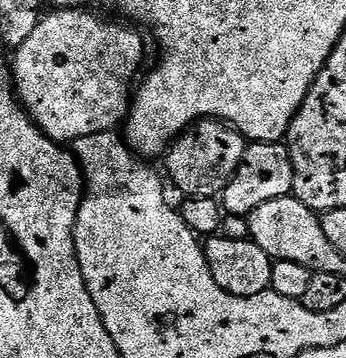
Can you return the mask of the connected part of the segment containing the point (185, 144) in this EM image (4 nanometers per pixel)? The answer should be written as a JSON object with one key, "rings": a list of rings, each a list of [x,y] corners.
{"rings":[[[198,120],[197,123],[193,124],[187,131],[185,131],[184,134],[181,136],[178,136],[176,140],[174,140],[173,145],[170,146],[164,157],[163,157],[163,163],[165,163],[164,171],[167,173],[169,171],[169,176],[171,179],[173,179],[173,184],[175,187],[178,188],[179,191],[182,192],[182,197],[185,198],[192,198],[194,196],[212,196],[214,198],[220,197],[222,193],[225,191],[225,187],[229,185],[231,182],[231,178],[233,175],[236,174],[236,172],[239,170],[239,162],[243,162],[243,154],[245,153],[245,149],[247,147],[247,141],[244,136],[241,135],[240,132],[237,131],[235,128],[229,127],[228,124],[220,121],[220,120]]]}

